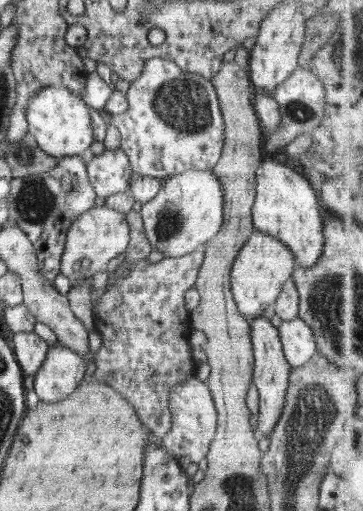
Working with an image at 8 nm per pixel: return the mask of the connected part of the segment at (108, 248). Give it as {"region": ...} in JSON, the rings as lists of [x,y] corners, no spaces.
{"region":[[[105,205],[94,206],[77,217],[69,227],[65,249],[60,261],[60,274],[70,280],[87,279],[97,272],[106,271],[113,258],[125,253],[130,241],[130,228],[126,214]]]}

